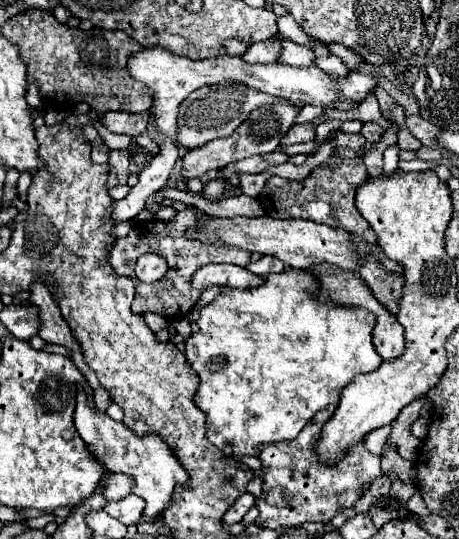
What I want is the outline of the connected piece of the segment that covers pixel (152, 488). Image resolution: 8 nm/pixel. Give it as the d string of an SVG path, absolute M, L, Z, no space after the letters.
M78 390L76 398L78 400L76 400L74 424L76 424L80 438L84 438L84 442L90 446L90 450L96 454L96 458L104 464L104 468L108 468L112 472L124 472L124 474L134 476L136 486L132 492L146 500L146 508L144 508L140 522L154 522L156 516L168 508L174 486L178 482L188 480L186 470L180 466L178 458L172 454L172 448L156 432L146 432L146 434L138 436L136 432L132 432L130 426L124 426L124 422L116 422L106 412L98 410L88 400L84 390Z

